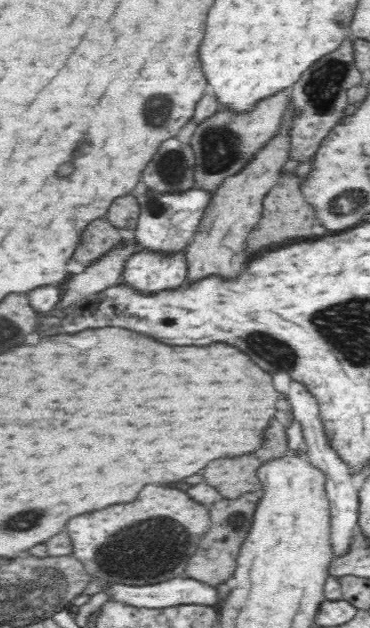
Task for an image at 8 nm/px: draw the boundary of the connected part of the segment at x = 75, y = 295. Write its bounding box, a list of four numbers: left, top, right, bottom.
[62,241,138,305]

